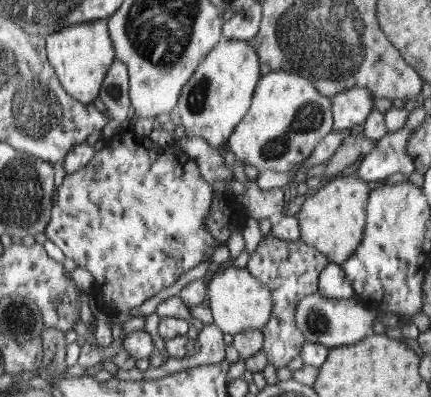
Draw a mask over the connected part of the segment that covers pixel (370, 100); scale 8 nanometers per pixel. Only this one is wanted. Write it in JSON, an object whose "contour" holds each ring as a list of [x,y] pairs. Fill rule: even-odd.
{"contour":[[[353,87],[347,91],[337,93],[333,97],[333,117],[335,117],[333,131],[350,130],[353,126],[357,126],[357,124],[364,124],[372,110],[378,105],[384,106],[385,104],[379,102],[368,88]]]}

